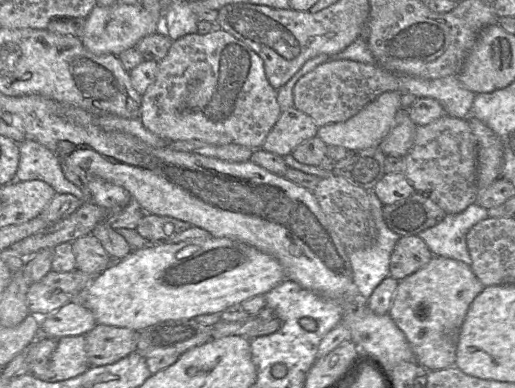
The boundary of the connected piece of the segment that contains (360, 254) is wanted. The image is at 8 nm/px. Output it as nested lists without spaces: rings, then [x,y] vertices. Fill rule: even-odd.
[[[367,190],[371,204],[371,213],[378,235],[375,243],[368,248],[348,251],[353,273],[353,281],[360,294],[368,299],[373,290],[389,276],[390,257],[397,241],[401,238],[386,225],[382,209],[383,204],[374,190]]]

